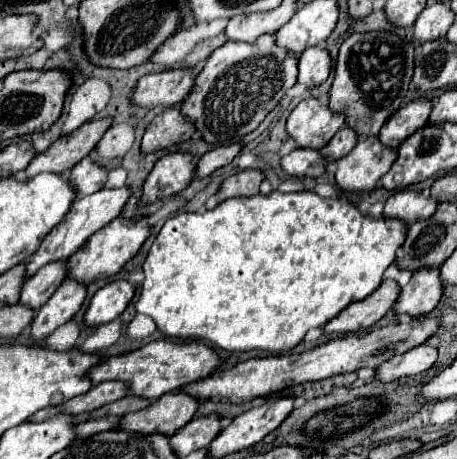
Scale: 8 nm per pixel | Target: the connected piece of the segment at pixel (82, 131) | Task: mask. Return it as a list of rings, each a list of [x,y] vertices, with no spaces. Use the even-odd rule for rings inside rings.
[[[112,118],[92,120],[82,124],[78,130],[58,138],[46,152],[38,154],[28,164],[28,168],[24,170],[26,178],[34,178],[40,172],[62,174],[72,170],[78,160],[82,160],[96,148],[96,144],[100,142],[100,138],[110,126],[112,126]]]

